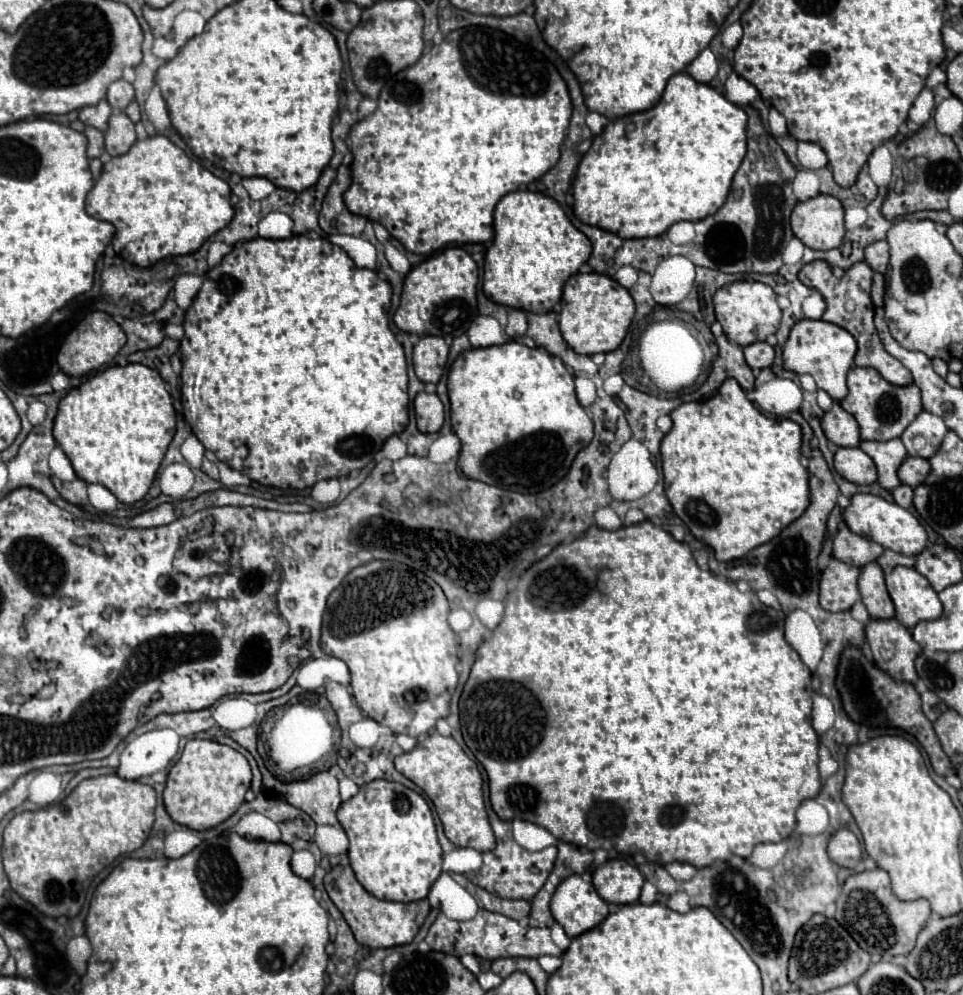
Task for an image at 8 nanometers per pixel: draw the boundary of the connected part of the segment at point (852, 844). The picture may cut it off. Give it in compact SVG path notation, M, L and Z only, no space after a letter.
M839 829L829 839L827 855L839 867L853 869L861 861L861 845L859 845L859 839L849 829Z

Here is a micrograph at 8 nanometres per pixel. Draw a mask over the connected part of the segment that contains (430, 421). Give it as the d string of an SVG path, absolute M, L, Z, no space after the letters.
M421 391L415 397L415 419L417 419L417 429L421 433L437 433L445 421L445 411L443 411L443 403L439 401L439 397L433 393L425 393Z

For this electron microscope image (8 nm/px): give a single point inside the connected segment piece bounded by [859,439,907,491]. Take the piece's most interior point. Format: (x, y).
(888, 455)

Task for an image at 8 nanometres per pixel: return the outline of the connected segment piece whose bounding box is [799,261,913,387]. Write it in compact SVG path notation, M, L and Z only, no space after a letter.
M811 261L811 263L801 267L799 279L807 287L813 287L815 291L819 291L823 295L823 299L827 303L827 309L825 309L821 319L847 329L855 337L855 341L859 345L857 355L855 355L855 365L857 367L873 367L875 371L879 371L879 375L885 381L889 381L895 387L907 387L907 385L913 383L911 371L907 367L903 367L895 357L891 357L885 351L885 347L883 347L883 343L881 343L881 339L877 335L877 329L875 329L875 323L873 323L875 307L873 307L873 301L871 301L873 269L867 263L863 263L863 261L855 263L853 267L843 271L841 277L837 277L833 267L829 267L829 263L825 263L825 261Z

